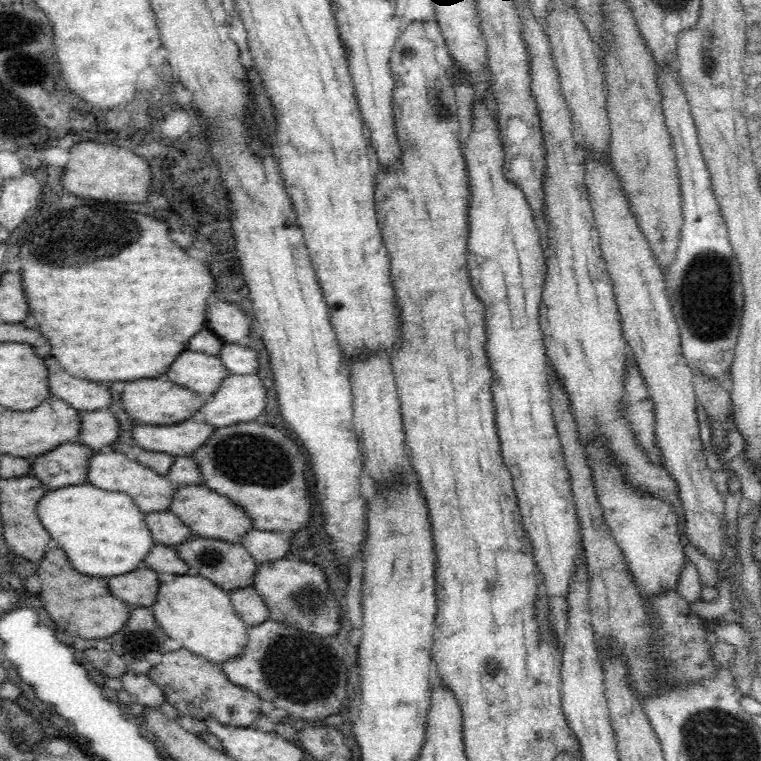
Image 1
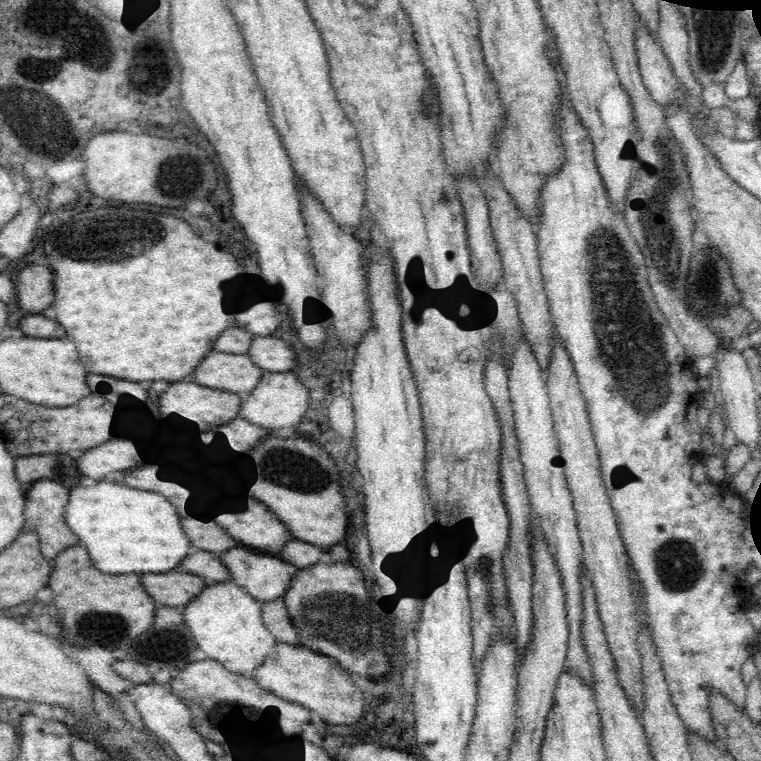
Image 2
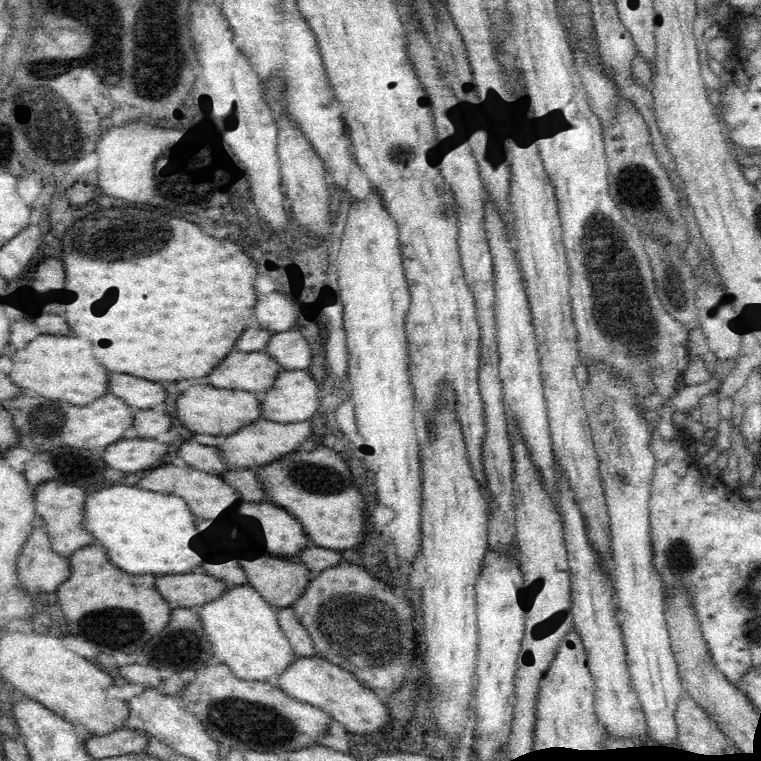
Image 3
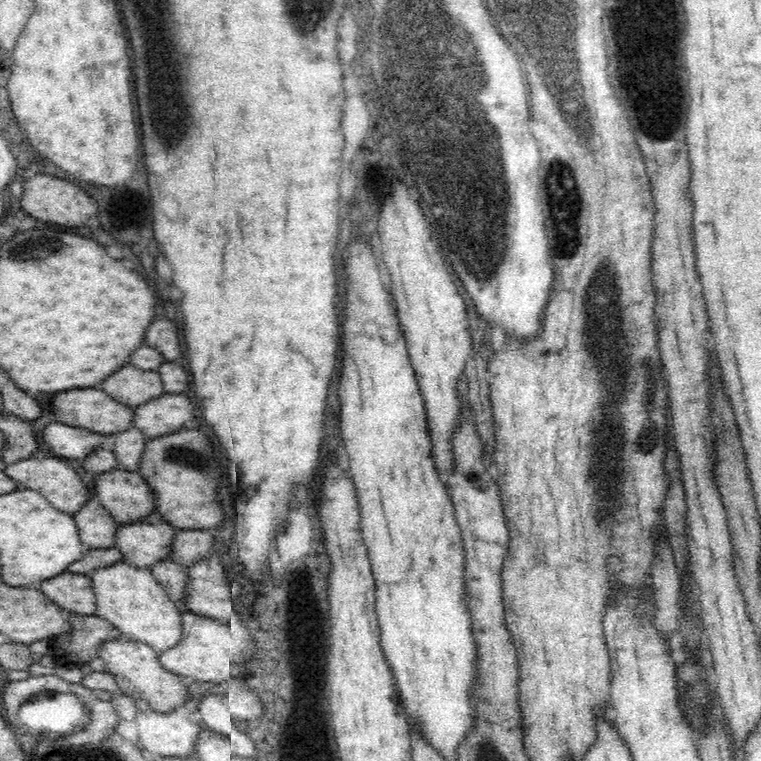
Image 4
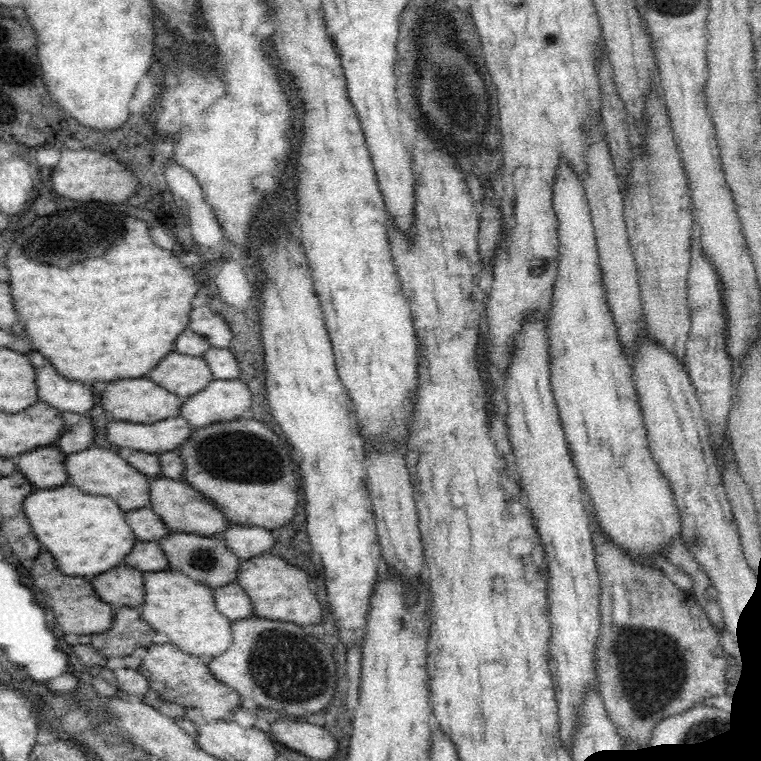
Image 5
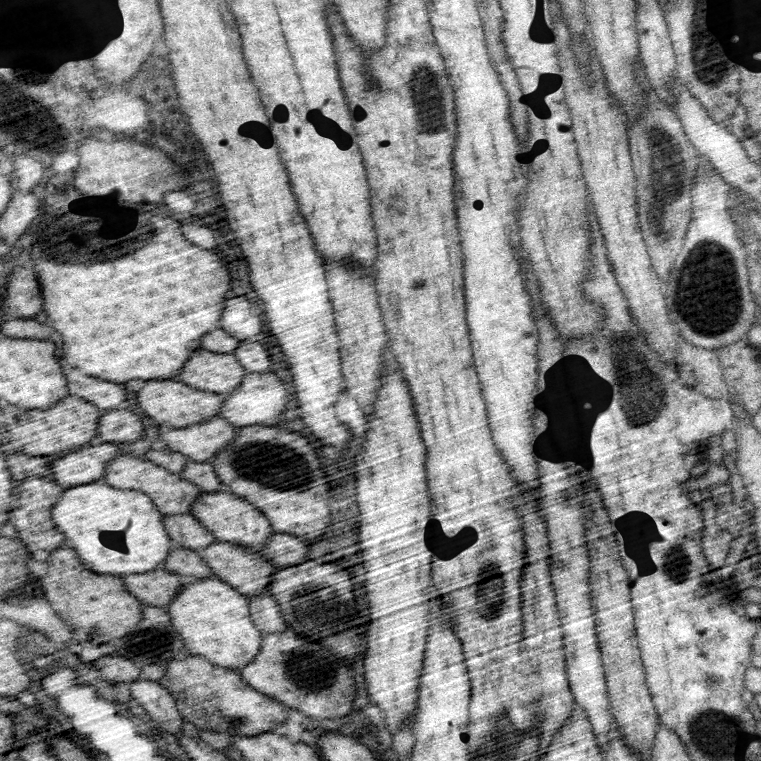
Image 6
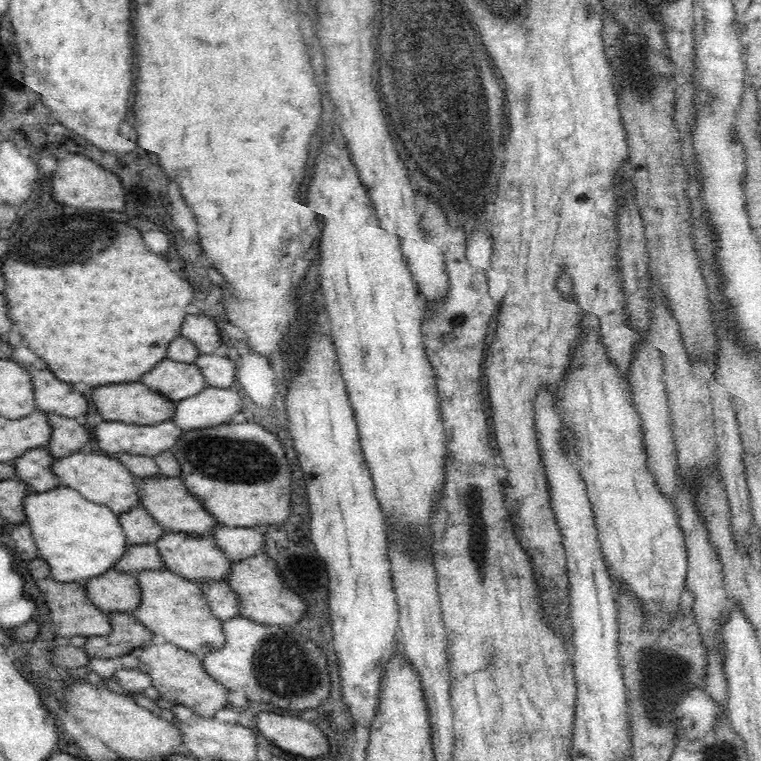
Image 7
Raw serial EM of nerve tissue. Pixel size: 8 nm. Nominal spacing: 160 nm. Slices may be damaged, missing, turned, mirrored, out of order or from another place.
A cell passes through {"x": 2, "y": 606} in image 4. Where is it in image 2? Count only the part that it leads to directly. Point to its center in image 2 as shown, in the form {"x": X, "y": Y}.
{"x": 110, "y": 611}

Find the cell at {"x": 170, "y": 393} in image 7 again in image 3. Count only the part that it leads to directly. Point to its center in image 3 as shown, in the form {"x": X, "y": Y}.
{"x": 253, "y": 373}

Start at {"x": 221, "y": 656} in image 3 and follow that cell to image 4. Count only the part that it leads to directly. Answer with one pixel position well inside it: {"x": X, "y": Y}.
{"x": 129, "y": 597}

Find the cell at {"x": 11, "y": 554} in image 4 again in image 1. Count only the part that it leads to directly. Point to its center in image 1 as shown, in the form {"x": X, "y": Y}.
{"x": 102, "y": 531}

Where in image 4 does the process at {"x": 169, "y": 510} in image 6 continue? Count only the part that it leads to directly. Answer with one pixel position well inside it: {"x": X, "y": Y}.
{"x": 61, "y": 486}

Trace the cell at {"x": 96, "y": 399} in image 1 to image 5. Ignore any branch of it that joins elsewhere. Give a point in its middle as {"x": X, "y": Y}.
{"x": 68, "y": 397}

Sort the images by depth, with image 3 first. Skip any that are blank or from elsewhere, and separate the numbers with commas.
3, 2, 6, 1, 5, 7, 4

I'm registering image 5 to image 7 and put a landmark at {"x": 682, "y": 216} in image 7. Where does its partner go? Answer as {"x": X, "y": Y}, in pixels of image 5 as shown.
{"x": 691, "y": 220}

